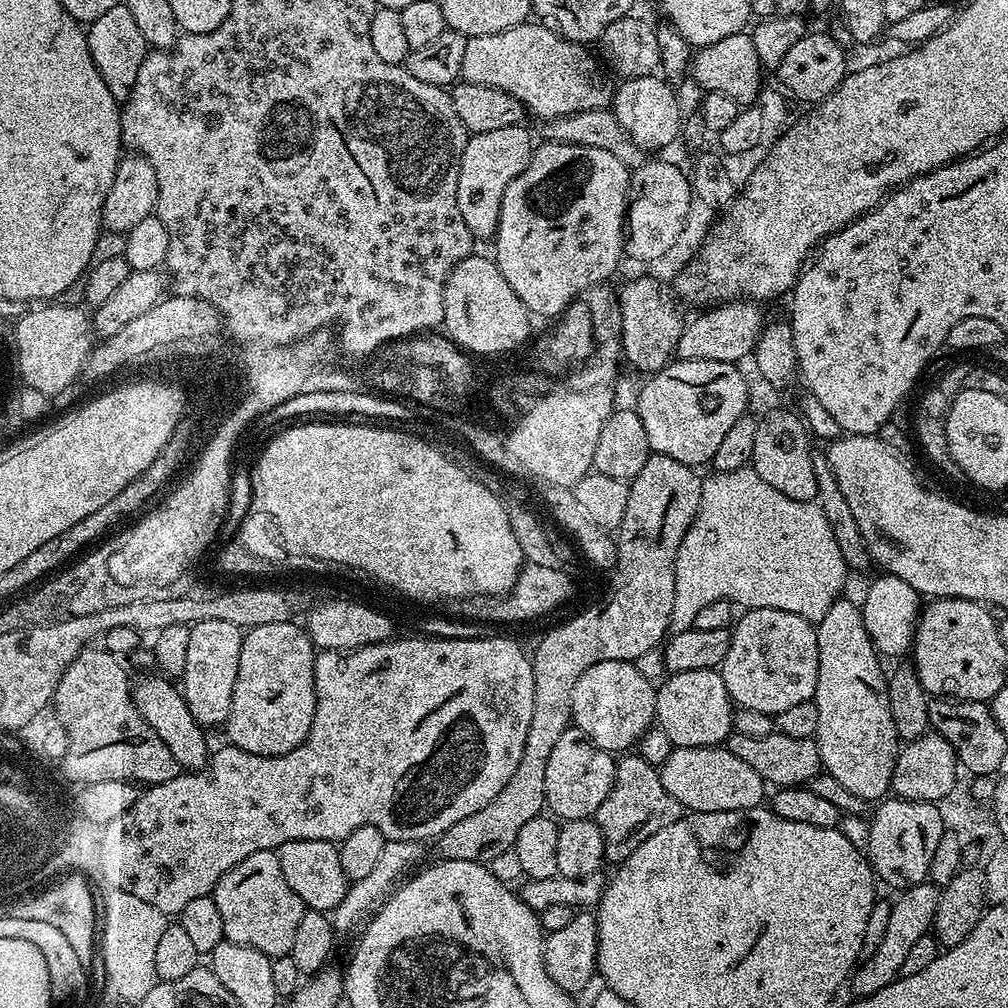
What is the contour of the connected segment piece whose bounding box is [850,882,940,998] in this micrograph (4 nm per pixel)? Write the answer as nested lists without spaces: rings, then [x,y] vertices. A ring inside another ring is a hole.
[[[925,882],[915,884],[913,888],[905,888],[897,896],[900,897],[891,901],[890,923],[886,925],[886,934],[883,936],[882,942],[878,942],[878,950],[874,950],[874,954],[867,956],[850,977],[853,997],[878,994],[878,990],[895,982],[900,976],[902,962],[905,960],[910,946],[914,946],[914,942],[918,942],[918,938],[929,935],[938,906],[940,888],[931,882]]]

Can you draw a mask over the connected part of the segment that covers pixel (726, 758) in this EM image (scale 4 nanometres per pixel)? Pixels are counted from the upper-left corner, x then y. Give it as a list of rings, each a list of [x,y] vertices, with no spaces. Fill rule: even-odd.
[[[727,746],[714,748],[673,747],[670,758],[659,765],[662,786],[678,798],[681,809],[688,812],[745,812],[765,803],[766,783],[757,771],[746,766]]]

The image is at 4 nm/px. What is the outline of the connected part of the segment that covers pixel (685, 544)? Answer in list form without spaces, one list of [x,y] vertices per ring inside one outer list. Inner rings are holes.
[[[739,468],[729,472],[713,471],[712,476],[704,476],[700,485],[700,509],[694,518],[694,522],[686,530],[682,538],[682,546],[676,555],[676,581],[674,582],[674,610],[670,614],[670,628],[672,632],[681,632],[692,627],[694,614],[702,610],[702,606],[710,606],[710,602],[715,600],[730,600],[733,605],[741,609],[749,608],[773,608],[774,610],[786,610],[786,614],[798,614],[798,618],[806,618],[813,622],[819,622],[826,610],[830,610],[833,602],[841,599],[844,588],[844,575],[850,572],[847,564],[842,558],[842,552],[834,540],[834,533],[830,530],[830,525],[826,522],[826,515],[820,509],[820,506],[810,500],[795,500],[786,498],[786,494],[778,494],[774,486],[766,486],[762,478],[751,468]]]

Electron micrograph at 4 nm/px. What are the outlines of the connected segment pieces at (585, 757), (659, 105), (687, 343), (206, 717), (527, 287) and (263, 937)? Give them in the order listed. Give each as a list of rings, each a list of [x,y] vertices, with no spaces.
[[[570,726],[558,738],[550,762],[546,762],[546,790],[544,802],[547,811],[561,821],[587,820],[595,817],[598,806],[602,806],[610,786],[614,786],[616,760],[613,753],[594,746],[581,728]]]
[[[659,75],[634,77],[625,79],[612,94],[610,105],[612,112],[618,118],[622,130],[630,136],[634,143],[642,149],[664,148],[667,144],[677,143],[681,135],[682,113],[680,104],[676,101],[676,92],[669,81]]]
[[[742,299],[718,304],[701,311],[704,312],[701,316],[696,316],[692,321],[684,324],[682,334],[678,338],[675,359],[736,364],[747,356],[753,355],[766,325],[764,312],[760,308],[763,307]]]
[[[203,620],[190,627],[190,647],[186,650],[182,691],[186,706],[190,706],[190,714],[205,730],[216,728],[219,724],[220,727],[227,725],[243,641],[244,632],[231,622]]]
[[[544,142],[541,145],[541,148],[539,145],[533,151],[526,170],[522,170],[522,174],[518,174],[514,178],[514,182],[510,182],[510,186],[506,186],[506,190],[502,194],[500,217],[494,237],[494,245],[496,244],[494,259],[502,278],[506,278],[506,282],[510,282],[510,290],[514,290],[514,294],[518,294],[518,298],[528,307],[528,311],[533,317],[552,316],[551,318],[558,318],[571,306],[573,300],[583,297],[588,288],[605,283],[609,279],[607,276],[613,275],[617,271],[624,251],[624,214],[628,211],[630,170],[626,166],[622,166],[622,162],[618,162],[618,158],[614,158],[614,154],[610,154],[610,150],[598,150],[598,146],[553,144],[551,142]]]
[[[275,851],[255,852],[238,862],[238,866],[230,869],[216,884],[214,899],[218,914],[222,914],[224,939],[250,946],[269,958],[291,953],[294,933],[306,909],[302,898],[290,890]]]

